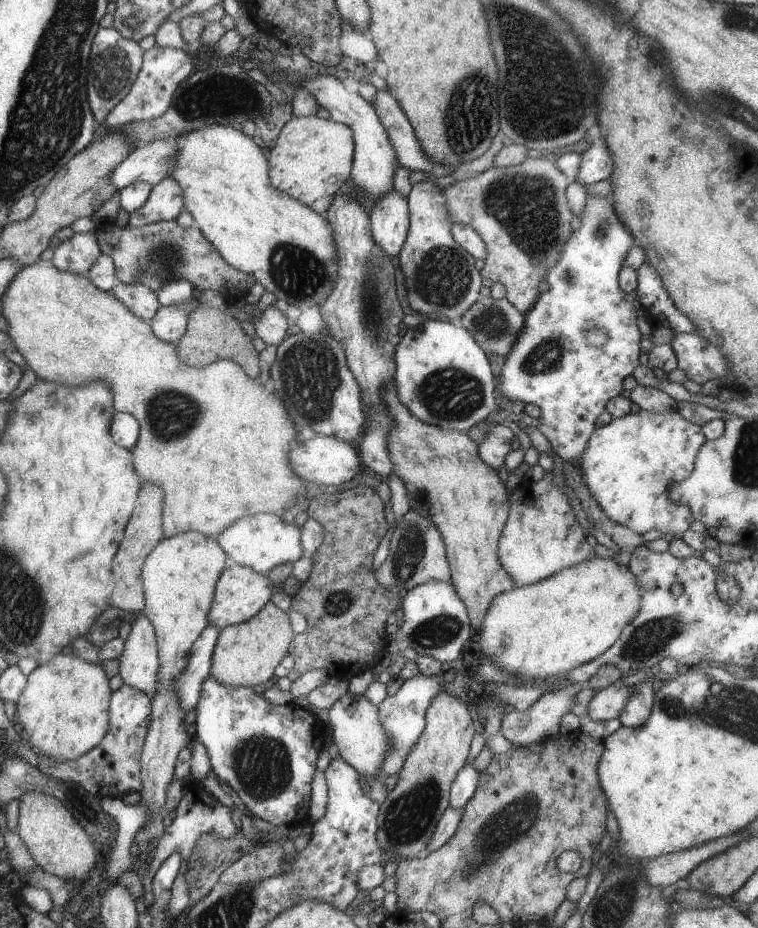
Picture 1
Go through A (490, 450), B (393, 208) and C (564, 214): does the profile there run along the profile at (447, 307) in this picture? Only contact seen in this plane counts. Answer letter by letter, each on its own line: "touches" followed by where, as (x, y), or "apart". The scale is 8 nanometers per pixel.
A: apart
B: touches (408, 224)
C: touches (445, 205)

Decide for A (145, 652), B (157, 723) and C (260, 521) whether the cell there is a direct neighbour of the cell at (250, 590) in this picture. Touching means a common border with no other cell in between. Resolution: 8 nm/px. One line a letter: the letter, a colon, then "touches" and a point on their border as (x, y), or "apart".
A: apart
B: touches (213, 594)
C: touches (247, 567)

